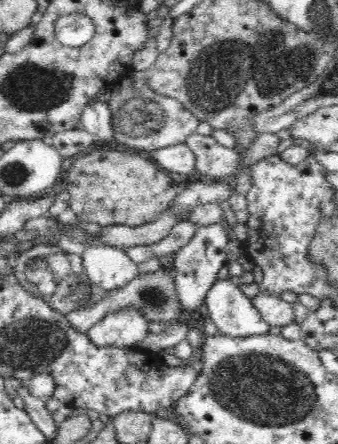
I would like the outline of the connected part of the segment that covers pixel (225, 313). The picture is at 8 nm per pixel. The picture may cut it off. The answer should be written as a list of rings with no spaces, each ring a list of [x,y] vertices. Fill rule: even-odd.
[[[217,279],[207,292],[204,306],[210,321],[229,337],[263,335],[270,325],[263,321],[252,300],[231,279]]]

